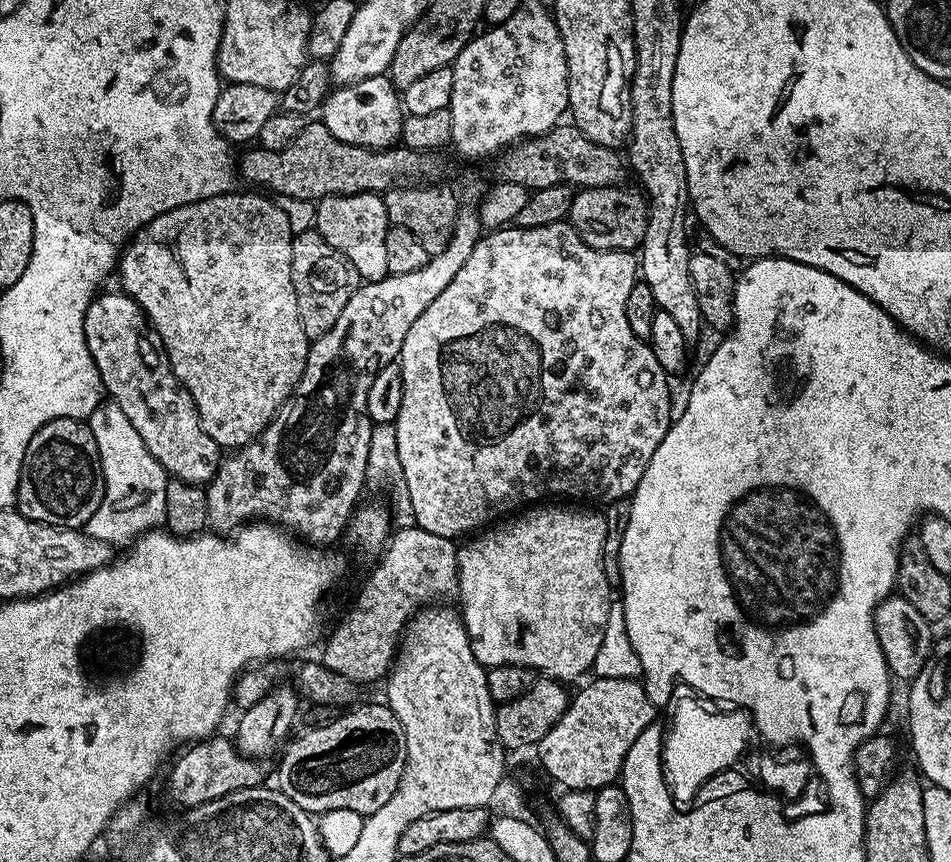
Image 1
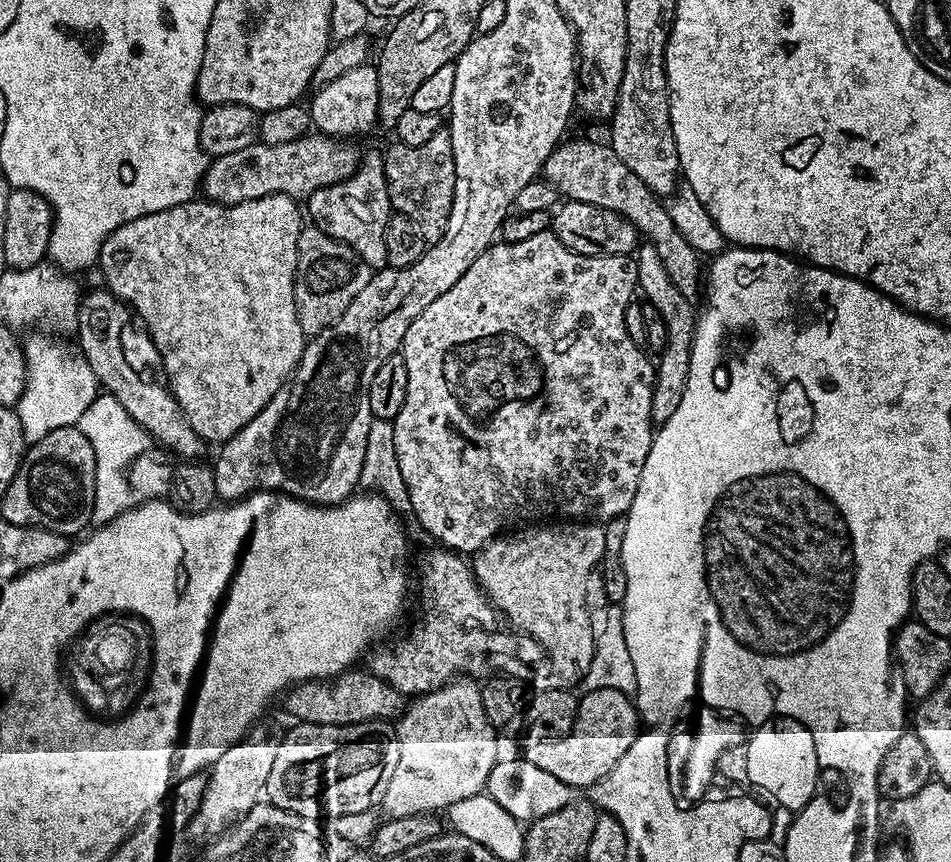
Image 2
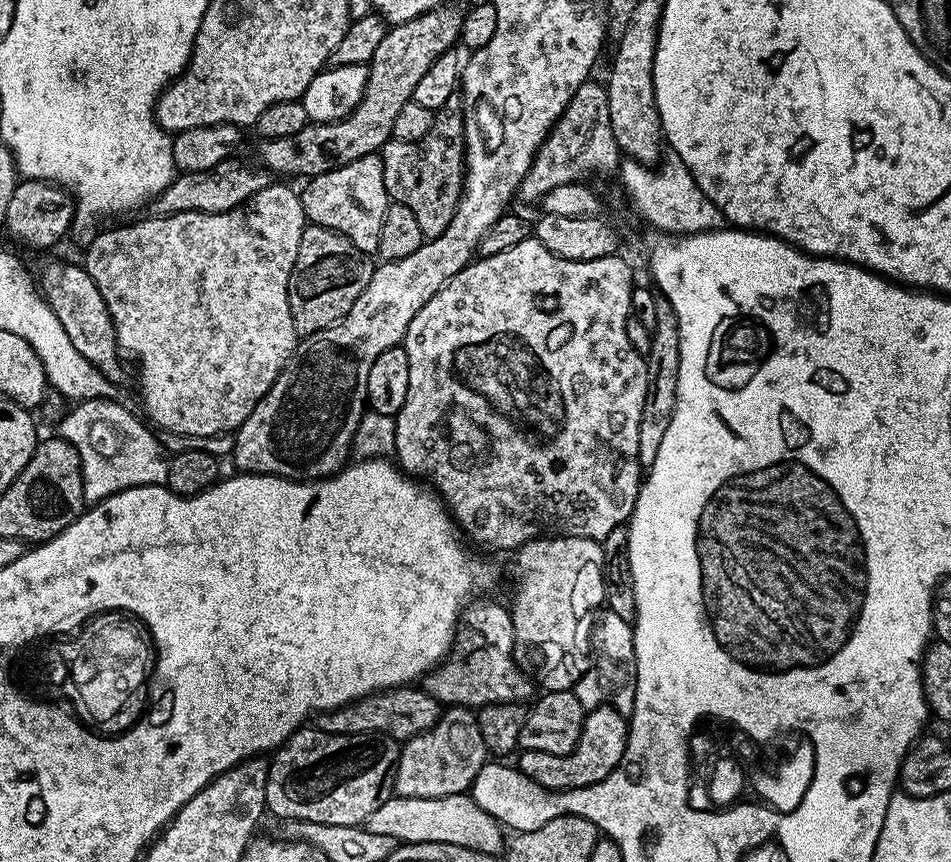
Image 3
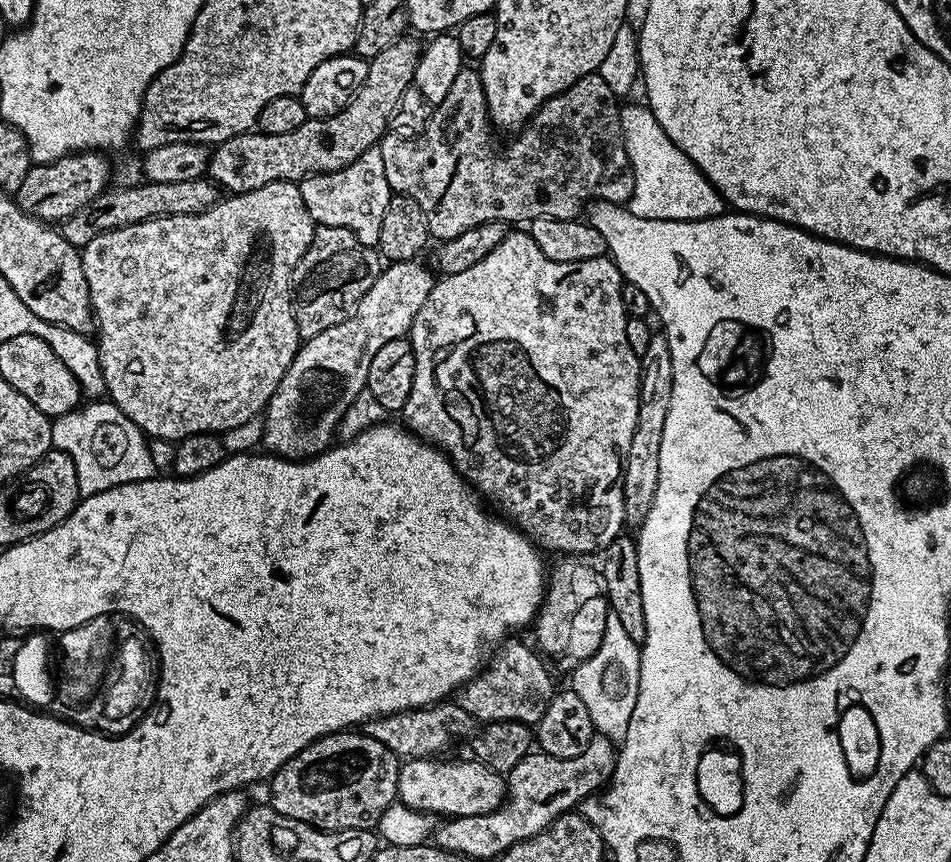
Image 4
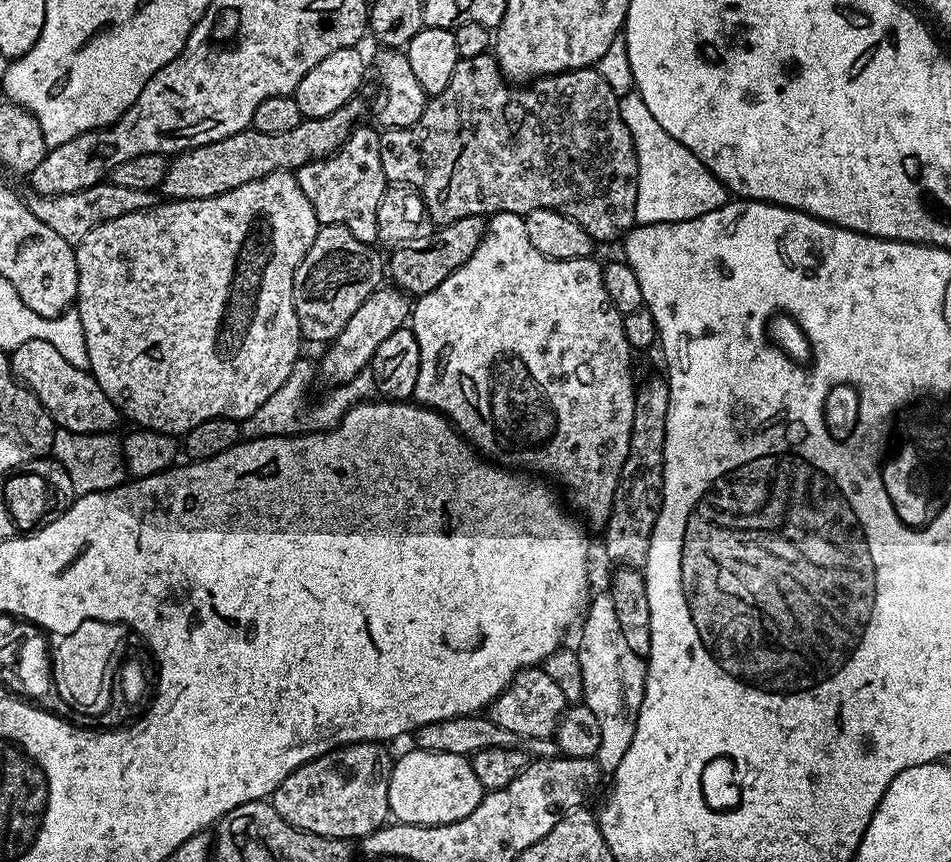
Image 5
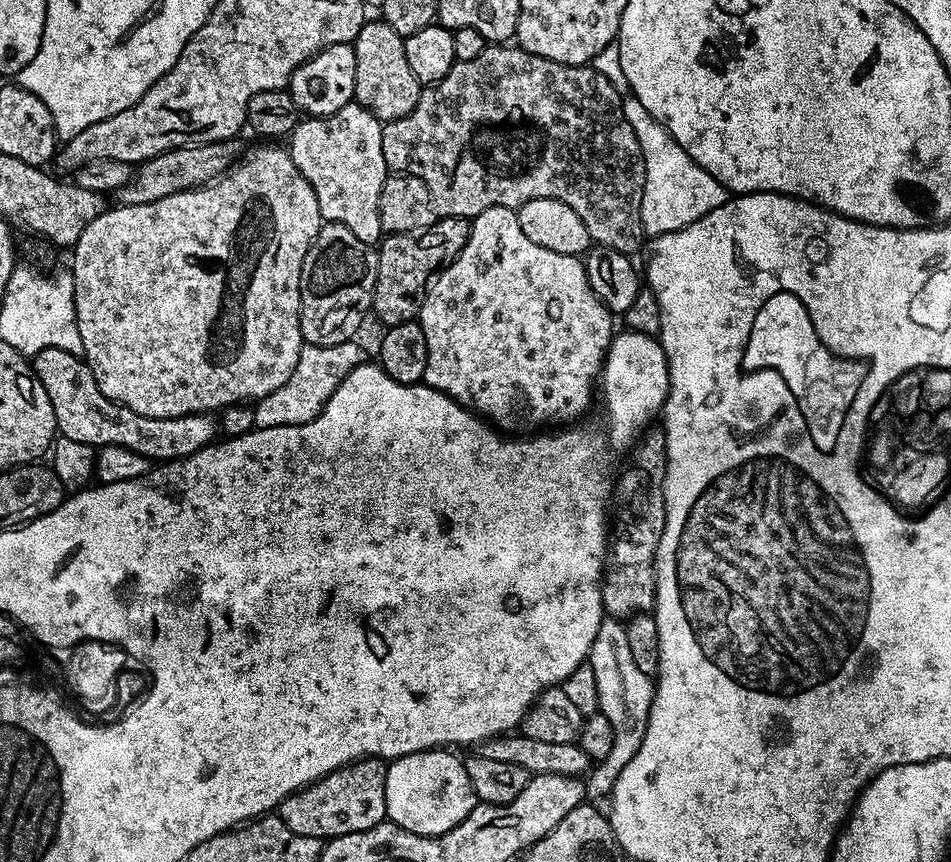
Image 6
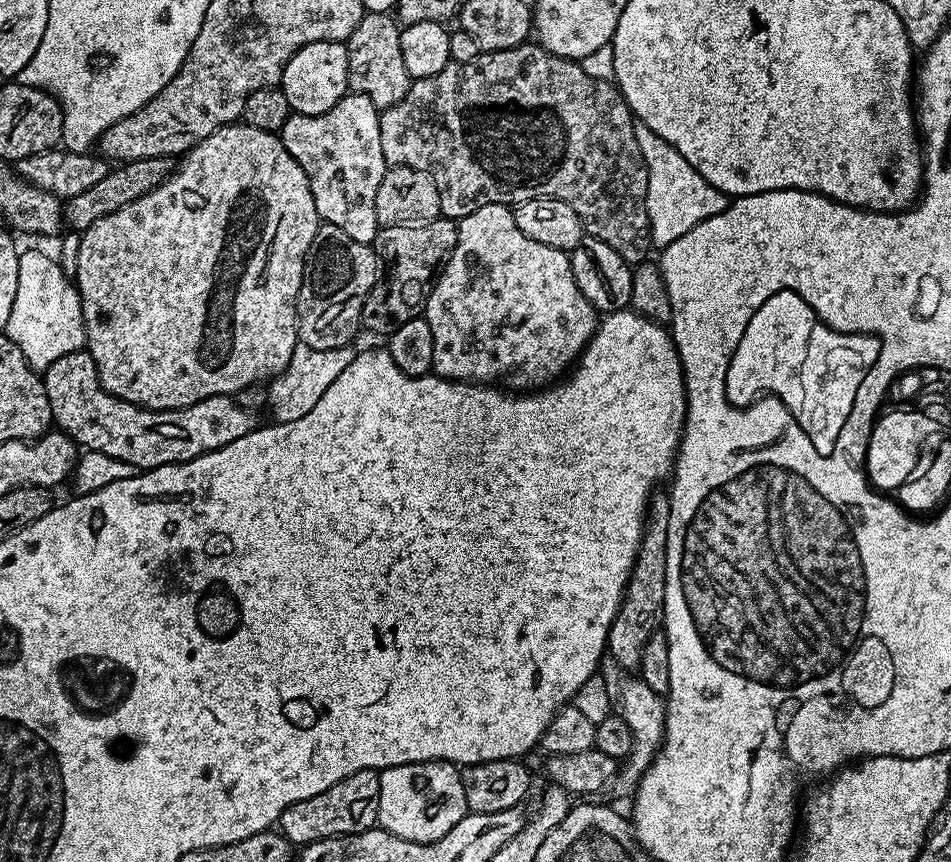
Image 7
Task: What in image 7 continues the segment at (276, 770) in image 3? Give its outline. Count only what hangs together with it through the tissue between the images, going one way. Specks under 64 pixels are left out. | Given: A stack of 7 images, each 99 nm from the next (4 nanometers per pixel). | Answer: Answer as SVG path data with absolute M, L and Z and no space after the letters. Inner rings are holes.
M374 768L358 770L358 774L342 778L342 782L330 786L330 790L322 790L322 794L314 794L314 798L306 798L302 802L294 802L294 806L281 814L278 830L294 846L303 846L331 836L345 836L375 828L378 824L379 793L380 772Z

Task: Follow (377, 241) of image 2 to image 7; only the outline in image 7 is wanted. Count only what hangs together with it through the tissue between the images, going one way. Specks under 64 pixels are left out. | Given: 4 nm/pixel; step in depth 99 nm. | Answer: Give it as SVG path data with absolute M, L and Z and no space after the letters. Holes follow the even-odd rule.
M349 94L341 98L330 110L317 116L289 116L286 126L279 132L280 141L290 150L294 162L302 166L314 194L314 206L321 221L338 226L354 242L372 244L378 236L378 225L374 214L374 198L378 198L378 186L386 171L380 137L380 112L370 98Z

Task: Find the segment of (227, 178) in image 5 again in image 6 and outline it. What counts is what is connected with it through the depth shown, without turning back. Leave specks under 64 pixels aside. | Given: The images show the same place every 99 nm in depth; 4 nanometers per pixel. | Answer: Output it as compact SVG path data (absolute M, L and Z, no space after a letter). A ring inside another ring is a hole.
M230 139L214 144L190 144L186 148L171 148L169 152L163 152L143 161L133 171L130 182L126 182L114 194L115 203L142 206L146 202L158 202L158 198L166 198L170 194L178 194L197 186L210 184L220 179L229 168L233 167L237 159L236 143L235 139Z

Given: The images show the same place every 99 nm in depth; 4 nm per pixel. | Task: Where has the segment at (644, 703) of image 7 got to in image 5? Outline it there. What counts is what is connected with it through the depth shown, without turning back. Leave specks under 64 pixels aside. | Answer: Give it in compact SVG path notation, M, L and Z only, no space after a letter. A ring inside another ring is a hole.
M604 590L597 596L595 593L589 599L588 611L584 613L579 628L580 645L576 644L574 649L582 672L582 702L598 717L598 727L602 730L602 746L598 746L594 759L600 765L601 773L612 774L622 762L622 754L630 750L630 742L634 742L638 710L642 706L648 673L646 660L634 654L626 643L614 611L611 591Z

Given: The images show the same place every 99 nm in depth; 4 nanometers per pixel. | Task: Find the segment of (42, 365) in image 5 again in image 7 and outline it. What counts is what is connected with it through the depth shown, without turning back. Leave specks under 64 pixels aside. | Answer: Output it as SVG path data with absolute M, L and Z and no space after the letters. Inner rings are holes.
M86 350L62 354L58 362L50 362L42 379L59 431L65 432L81 449L132 463L139 470L193 460L235 442L254 427L253 413L238 406L232 396L211 396L189 408L171 408L165 412L126 402L104 389L98 378L98 366Z

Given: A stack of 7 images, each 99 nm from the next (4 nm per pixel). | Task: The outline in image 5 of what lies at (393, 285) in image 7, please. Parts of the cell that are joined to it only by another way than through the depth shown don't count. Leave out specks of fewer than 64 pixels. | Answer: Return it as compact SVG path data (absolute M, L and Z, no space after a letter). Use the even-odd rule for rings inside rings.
M471 216L462 218L458 222L450 222L437 227L425 240L417 240L415 244L405 244L391 253L392 261L389 259L386 264L390 273L391 283L399 288L401 292L412 298L419 298L426 295L434 286L446 282L458 266L478 250L478 246L484 237L485 217Z

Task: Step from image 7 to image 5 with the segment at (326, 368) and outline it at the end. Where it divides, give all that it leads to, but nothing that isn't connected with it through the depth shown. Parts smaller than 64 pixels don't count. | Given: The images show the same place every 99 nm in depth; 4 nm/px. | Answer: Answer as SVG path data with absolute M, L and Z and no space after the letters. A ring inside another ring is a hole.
M306 358L296 360L294 368L290 372L290 377L286 378L286 382L282 384L270 397L266 398L262 405L241 421L241 435L247 440L257 440L260 437L301 435L305 432L329 432L340 424L342 418L348 413L354 405L369 401L376 392L376 383L371 369L364 369L353 379L348 380L344 384L335 385L332 391L322 402L318 402L311 406L308 400L308 390L312 384L313 378L316 378L316 368L314 364L306 361Z

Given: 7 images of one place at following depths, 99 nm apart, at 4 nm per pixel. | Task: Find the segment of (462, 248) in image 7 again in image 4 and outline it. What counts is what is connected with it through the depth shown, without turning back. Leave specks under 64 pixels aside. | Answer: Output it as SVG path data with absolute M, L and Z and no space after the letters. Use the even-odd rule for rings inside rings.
M520 230L509 231L508 235L502 238L502 242L498 242L498 246L494 246L494 250L490 250L490 254L486 254L486 258L482 258L482 262L474 262L474 266L470 266L470 270L462 270L453 276L445 275L443 278L440 278L444 280L437 279L435 283L433 283L430 294L422 306L422 310L418 310L418 314L412 323L410 339L412 349L414 350L414 386L410 386L410 398L406 398L406 406L402 413L402 424L409 432L419 436L420 439L425 440L427 444L435 444L436 447L452 461L452 464L456 467L462 479L467 480L485 501L493 500L497 508L495 508L495 511L499 513L503 519L509 521L513 528L519 528L529 540L540 545L543 549L547 550L547 548L549 548L552 552L560 552L556 554L584 554L580 552L596 552L596 554L600 554L603 553L604 548L610 546L610 542L614 542L614 538L621 535L626 528L624 523L622 478L624 477L626 454L630 454L630 442L634 438L634 426L638 426L640 357L634 354L634 350L630 350L630 342L626 342L626 322L630 319L623 304L623 290L626 281L624 277L621 276L616 263L607 255L602 255L598 258L590 258L582 262L554 262L550 258L546 258L546 254L542 254L542 250L538 250L538 242L534 242L532 235L527 231L516 231Z

